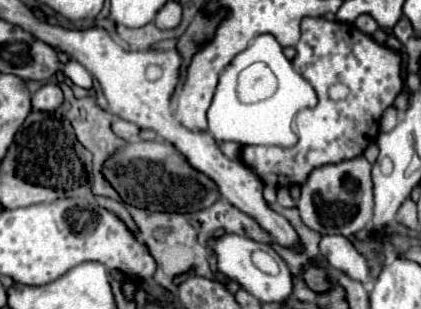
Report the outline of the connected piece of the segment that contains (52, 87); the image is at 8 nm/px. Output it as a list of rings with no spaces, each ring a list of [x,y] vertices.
[[[44,84],[32,98],[32,106],[34,110],[56,110],[60,104],[62,104],[64,96],[62,96],[62,90],[58,84]]]

